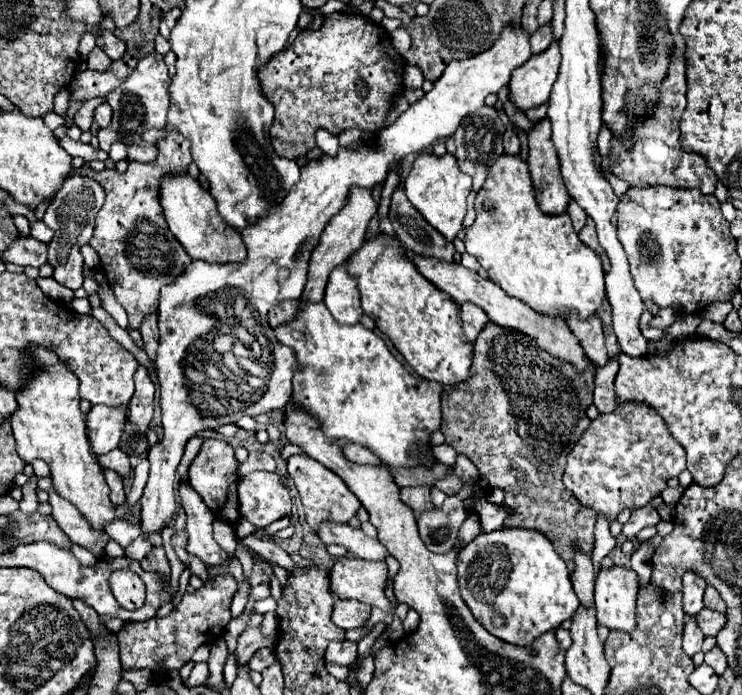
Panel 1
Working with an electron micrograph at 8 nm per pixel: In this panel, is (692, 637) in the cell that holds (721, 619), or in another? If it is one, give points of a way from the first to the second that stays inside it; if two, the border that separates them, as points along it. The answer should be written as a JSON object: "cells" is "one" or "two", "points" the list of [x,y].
{"cells":"two","points":[[696,616],[698,617],[699,628],[702,628],[703,634],[706,637]]}

